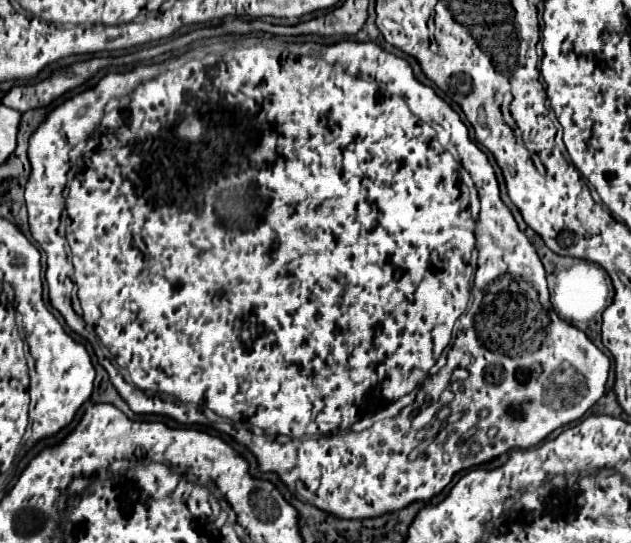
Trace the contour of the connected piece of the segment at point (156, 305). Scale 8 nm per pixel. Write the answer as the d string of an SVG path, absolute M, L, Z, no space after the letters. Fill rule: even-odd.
M238 37L238 42L239 42L239 43L237 43L237 47L231 47L231 48L230 48L230 47L225 47L225 48L227 48L227 49L228 49L228 48L229 48L229 51L228 51L228 50L225 50L225 53L217 53L217 55L213 55L213 53L207 53L207 55L205 55L205 57L201 57L201 59L191 59L191 61L187 61L187 63L185 63L185 65L181 65L181 67L177 67L177 69L175 69L175 67L169 67L169 63L167 63L167 61L165 61L165 62L163 62L163 63L162 63L162 64L158 64L158 65L159 65L159 67L157 67L157 65L148 65L148 66L147 66L147 65L139 65L139 66L137 66L137 67L135 67L135 68L134 68L134 69L132 69L132 70L130 70L130 71L128 71L128 72L127 72L127 73L118 73L118 72L109 72L109 73L107 73L107 74L106 74L106 75L105 75L105 76L104 76L104 77L103 77L103 78L102 78L102 79L101 79L101 80L100 80L100 81L99 81L99 82L98 82L98 84L97 84L97 87L95 87L95 89L89 89L89 91L83 91L83 93L79 93L79 95L75 95L75 97L71 97L71 99L67 99L67 101L65 101L65 103L63 103L63 105L59 105L59 107L57 107L57 109L55 109L55 111L51 111L51 113L49 113L49 115L47 115L47 119L45 119L45 121L43 121L43 123L41 123L41 125L39 125L39 127L37 127L37 131L35 131L35 133L33 133L33 135L31 135L31 139L29 139L29 161L31 161L31 177L29 177L29 181L27 181L27 185L25 185L25 205L26 205L26 208L27 208L27 212L28 212L28 223L29 223L29 229L31 229L31 233L33 233L33 235L31 235L31 237L33 237L33 239L35 239L35 241L37 241L37 243L39 243L39 245L41 245L41 249L45 249L45 253L47 253L47 271L45 271L45 279L47 279L47 285L49 285L49 299L51 299L51 305L53 305L53 307L55 307L55 309L57 309L57 311L59 311L59 313L61 313L61 315L63 315L63 319L65 319L65 323L66 323L66 324L67 324L67 325L69 325L69 327L70 327L70 328L71 328L71 329L72 329L72 330L73 330L73 331L77 331L77 329L85 329L85 323L89 323L89 325L93 325L93 327L95 327L95 333L97 333L97 335L99 335L99 337L101 337L101 335L103 335L103 343L105 343L105 345L107 345L107 347L109 347L109 351L111 351L111 357L113 357L113 359L115 359L115 363L117 363L117 365L119 365L119 367L123 367L123 369L127 369L127 371L129 371L129 375L131 375L131 381L133 381L133 385L129 385L129 383L123 383L123 377L119 377L119 379L117 379L117 381L119 381L119 383L115 383L115 385L117 385L117 389L119 389L119 391L121 391L121 397L123 397L123 399L125 399L125 401L127 401L127 405L129 405L129 407L131 407L131 411L135 411L135 413L157 413L157 415L167 415L167 417L171 417L171 413L175 413L175 405L169 405L169 401L167 401L167 399L165 399L165 395L173 395L173 397L177 397L177 399L179 399L179 401L185 401L185 403L197 403L197 405L205 405L205 407L209 407L209 409L211 409L211 411L215 411L215 413L217 413L217 415L219 415L219 417L225 417L225 419L229 419L229 421L231 421L231 423L235 423L235 421L239 421L239 425L241 425L241 427L227 427L227 431L229 431L229 435L233 435L233 437L235 437L235 439L237 439L237 441L239 441L239 443L245 443L245 445L247 445L247 447L249 447L249 449L251 449L251 451L253 451L253 453L255 453L255 457L257 457L257 461L259 461L259 469L261 469L261 471L263 471L263 473L269 473L269 471L273 471L273 473L279 473L279 477L281 477L281 481L283 481L283 483L285 483L285 485L287 485L287 487L289 487L289 491L293 491L293 493L295 493L295 495L297 495L297 497L299 497L299 499L303 499L303 501L307 501L307 503L311 503L311 505L315 505L315 507L319 507L319 509L323 509L323 511L327 511L327 513L331 513L331 515L335 515L335 517L343 517L343 519L363 519L363 517L375 517L375 515L379 515L379 513L389 513L389 511L395 511L395 509L403 509L403 507L405 507L405 505L409 505L409 503L413 503L413 501L417 501L417 499L431 499L431 497L433 497L433 495L437 495L437 493L439 493L439 491L443 491L443 489L445 489L445 485L447 485L447 483L449 483L449 481L451 481L451 477L453 477L453 475L455 475L455 473L457 473L457 471L461 471L461 469L469 469L469 467L473 467L473 465L481 465L481 463L487 463L487 461L491 461L491 459L495 459L495 457L499 457L499 455L501 455L501 453L507 453L507 451L509 451L509 449L513 449L513 447L521 447L521 449L527 449L527 447L533 447L533 445L537 445L537 443L541 443L541 441L543 441L543 439L545 439L545 437L547 437L547 435L549 435L549 433L553 433L553 431L555 431L555 429L557 429L557 427L563 427L563 425L567 425L567 423L571 423L571 421L577 421L577 419L579 419L579 417L583 417L583 413L585 413L585 411L587 411L587 409L589 409L589 407L593 407L593 405L595 405L595 403L597 403L597 401L599 401L599 397L601 397L601 395L603 395L603 391L605 391L605 383L607 383L607 375L609 375L609 359L607 359L607 355L605 355L605 353L603 353L603 351L599 351L599 349L597 349L597 347L595 347L595 345L593 345L593 343L591 343L591 339L589 339L589 337L587 337L587 335L585 335L585 333L583 333L583 331L581 331L581 329L577 329L577 327L575 327L575 325L571 325L571 323L567 323L567 321L563 321L563 319L561 319L561 317L559 317L559 315L557 315L557 313L555 313L555 311L553 311L553 307L551 307L551 301L549 301L549 291L547 291L547 281L545 281L545 269L543 269L543 263L541 263L541 259L539 259L539 255L537 255L537 251L535 251L535 247L533 247L533 245L531 245L531 243L529 243L529 239L527 239L527 237L525 237L525 233L523 233L523 231L519 231L519 227L517 227L517 223L515 223L515 219L513 219L513 215L511 215L511 211L509 211L509 207L507 207L507 205L505 205L505 203L503 203L503 201L501 201L501 197L499 197L499 185L498 185L498 182L497 182L497 179L495 179L495 175L493 175L493 173L495 173L495 171L493 171L493 167L491 167L491 163L489 163L489 161L487 161L487 157L485 157L485 153L483 153L483 151L481 151L481 149L479 149L479 147L477 147L477 145L475 145L475 143L473 143L473 141L471 141L471 139L469 139L469 135L467 135L467 127L465 127L465 125L463 125L463 121L461 121L461 119L459 119L459 115L457 115L457 113L455 113L455 111L453 111L453 109L451 109L451 107L449 107L449 105L447 105L447 103L445 103L445 101L443 101L443 99L441 99L441 97L435 97L435 91L433 91L433 89L431 89L431 87L427 87L427 85L421 85L421 83L419 83L419 81L417 81L417 79L415 79L415 75L413 75L413 69L411 69L411 67L409 67L409 63L407 63L407 61L405 61L405 59L399 59L399 57L395 57L395 55L393 55L393 53L387 53L387 51L383 51L383 49L381 49L381 47L379 47L379 45L375 45L375 43L353 43L353 41L341 41L341 43L337 43L337 45L331 45L331 47L323 47L323 45L313 45L313 42L305 42L305 43L297 43L297 45L293 45L293 44L292 44L292 43L285 43L285 42L282 42L282 41L278 41L278 42L277 42L277 41L272 41L272 39L271 39L271 40L262 40L262 44L261 44L261 39L255 39L255 38L250 38L250 37ZM111 97L117 97L117 99L119 99L119 107L117 107L117 113L115 113L115 115L113 115L113 117L107 117L107 119L105 119L105 105L107 105L107 103L109 103L109 101L111 101ZM187 111L193 111L193 117L197 117L197 123L199 123L199 125L201 125L201 137L199 137L199 139L195 139L195 141L191 141L191 143L187 143L187 141L183 141L183 139L179 139L179 133L177 133L177 125L179 125L179 123L181 123L181 117L183 117L183 115L185 115L185 113L187 113ZM434 123L437 123L437 125L440 125L440 126L441 126L441 127L443 127L443 128L444 128L444 129L445 129L445 130L447 130L447 131L448 131L448 132L449 132L449 133L450 133L450 139L451 139L451 145L453 145L453 147L455 147L455 149L457 149L457 153L459 153L459 159L458 159L458 161L457 161L457 160L456 160L456 159L455 159L455 158L454 158L454 156L453 156L453 157L451 157L451 155L452 155L452 153L451 153L451 152L450 152L450 151L447 151L447 149L443 149L443 147L441 147L441 145L439 145L439 141L437 141L437 135L435 135L435 129L433 129L433 127L431 127L431 125L433 125L433 124L434 124ZM81 141L87 141L87 145L85 145L85 149L83 149L83 157L81 157L81 167L79 167L79 169L77 169L77 171L75 171L75 175L73 175L73 179L71 179L71 185L69 185L69 195L67 195L67 199L65 199L65 209L67 209L67 231L65 231L65 238L64 238L64 237L60 237L60 235L59 235L59 233L57 233L57 229L59 229L59 225L60 225L60 223L61 223L61 217L62 217L62 213L63 213L63 189L65 189L65 185L67 185L67 175L69 175L69 171L71 171L71 161L69 161L69 149L71 149L71 147L75 147L75 145L77 145L77 143L81 143ZM459 161L461 161L461 165L463 165L463 167L465 167L465 169L467 169L467 173L469 173L469 175L471 175L471 176L470 176L470 177L471 177L471 179L472 179L472 181L473 181L473 183L475 183L475 184L474 184L474 186L475 186L475 189L477 189L477 195L479 195L479 201L481 201L481 211L479 211L479 219L477 219L477 221L475 221L475 220L474 220L474 219L473 219L473 218L472 218L472 215L471 215L471 209L470 209L470 206L469 206L469 200L470 200L470 191L469 191L469 188L468 188L468 186L467 186L467 185L466 185L466 184L465 184L465 183L463 183L463 181L462 181L462 180L461 180L461 177L459 177L459 175L457 175L457 174L458 174L458 172L457 172L457 170L458 170L458 168L461 168L461 169L463 169L463 168L462 168L462 166L461 166L461 165L460 165L460 163L459 163ZM87 183L97 183L97 239L75 239L75 237L73 237L73 239L69 239L69 245L71 245L71 253L73 253L73 259L71 259L71 261L70 261L70 259L69 259L69 257L68 257L68 255L67 255L67 253L66 253L66 249L65 249L65 239L67 239L67 235L69 235L69 221L87 221L87 213L85 213L85 215L83 215L83 217L81 217L81 213L83 213L83 211L87 211ZM473 249L477 249L477 253L479 253L479 259L477 259L477 269L475 269L475 271L473 271L473 267L471 267L471 253L473 253ZM74 271L75 271L75 283L77 283L77 297L79 297L79 301L81 301L81 309L83 309L83 319L85 319L85 323L84 323L84 320L83 320L83 319L82 319L82 318L81 318L81 317L80 317L80 316L79 316L79 315L78 315L78 314L77 314L77 313L75 313L75 309L73 309L73 299L71 299L71 291L73 291L73 288L74 288L74 281L73 281L73 273L74 273ZM455 321L457 321L457 323L459 323L459 329L457 329L457 339L455 339L455 337L456 337L456 335L453 335L453 336L452 336L452 339L451 339L451 331L453 331L453 325L455 325ZM446 362L447 362L447 365L449 365L449 367L451 367L451 369L453 369L453 367L463 367L463 369L467 369L467 371L469 371L469 377L467 377L467 379L465 379L465 381L451 381L451 383L449 383L449 389L451 389L451 391L453 391L453 393L455 393L455 399L453 399L453 401L451 401L451 405L449 405L449 407L451 407L451 417L449 417L449 419L447 419L447 425L445 425L445 429L449 429L449 427L451 427L451 435L455 435L455 445L457 445L457 453L461 453L461 451L463 451L463 455L465 455L465 457L463 457L463 459L459 459L459 457L455 457L455 455L453 455L453 459L451 459L451 461L449 461L449 463L443 463L443 453L445 453L445 449L443 449L443 445L441 445L441 443L439 443L439 441L437 441L437 443L431 443L431 445L425 445L425 449L423 449L423 443L421 443L421 439L419 439L419 437L417 437L417 435L416 435L416 432L414 432L414 431L412 431L412 430L411 430L411 422L412 422L412 420L413 420L413 414L408 414L408 412L411 412L411 411L412 411L412 407L413 407L413 411L414 411L414 407L415 407L415 405L416 405L416 403L417 403L417 402L416 402L416 401L415 401L415 398L416 398L416 394L417 394L417 391L418 391L418 388L416 388L416 389L415 389L415 387L417 387L417 385L421 385L421 383L423 383L423 384L422 384L422 386L420 386L420 388L419 388L419 392L420 392L420 393L422 393L422 392L423 392L423 393L425 393L425 394L426 394L426 395L430 395L430 393L429 393L429 387L427 387L427 386L428 386L428 384L429 384L429 380L433 380L433 379L430 379L430 378L433 378L433 377L432 377L432 376L428 376L428 377L427 377L427 375L429 375L429 369L431 369L431 370L430 370L430 374L431 374L431 375L433 375L433 374L436 374L436 373L437 373L437 372L438 372L438 371L439 371L439 370L440 370L440 369L441 369L441 368L442 368L442 367L443 367L443 366L444 366L444 365L445 365L445 364L446 364ZM555 373L557 373L557 381L555 381L555 383L551 383L551 387L547 387L547 381L551 381L551 379L553 379L553 375L555 375ZM249 423L251 423L251 425L253 425L253 427L259 427L259 429L263 429L263 433L261 433L261 435L257 435L257 433L253 433L253 429L251 429L251 427L249 427ZM277 435L287 435L287 437L291 437L291 439L287 439L287 445L285 445L285 443L283 443L283 441L277 441Z

